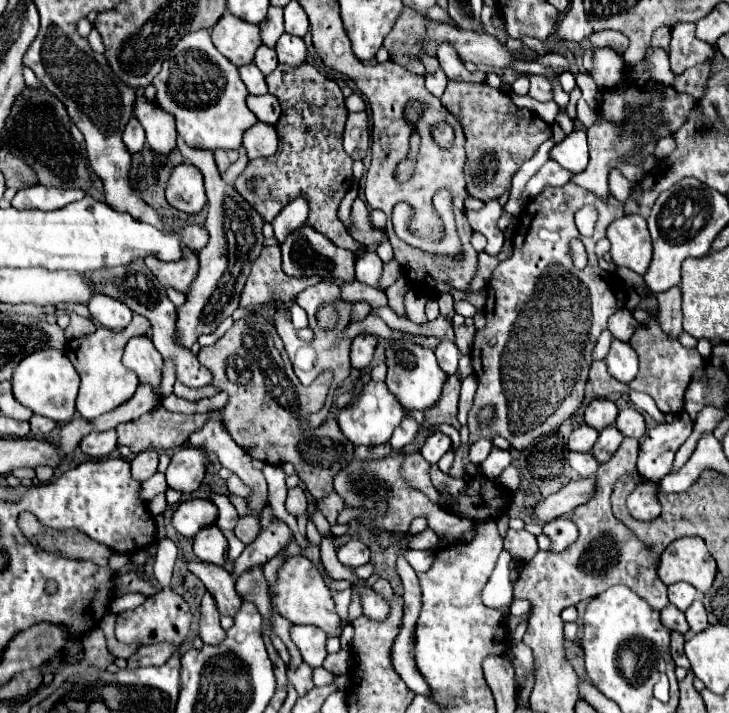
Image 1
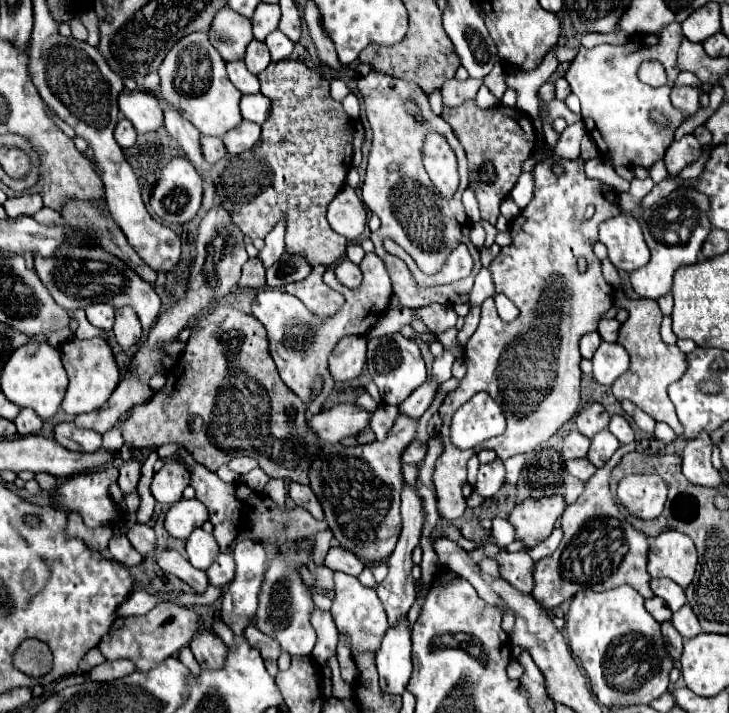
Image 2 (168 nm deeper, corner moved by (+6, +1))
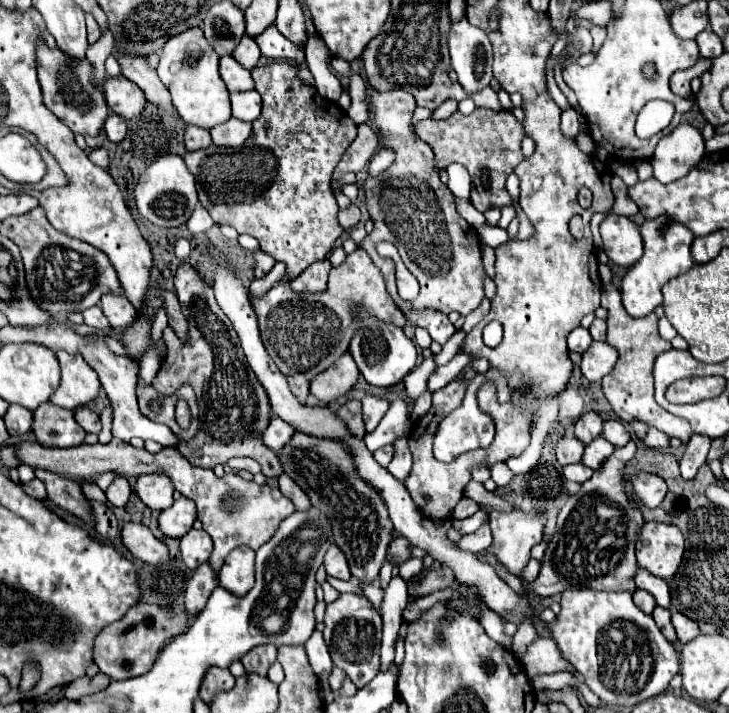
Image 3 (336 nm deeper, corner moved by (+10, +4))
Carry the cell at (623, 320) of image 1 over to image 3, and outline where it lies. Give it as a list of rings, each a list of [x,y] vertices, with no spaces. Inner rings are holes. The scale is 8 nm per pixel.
[[[596,318],[588,330],[590,330],[590,336],[594,340],[606,340],[606,320]]]

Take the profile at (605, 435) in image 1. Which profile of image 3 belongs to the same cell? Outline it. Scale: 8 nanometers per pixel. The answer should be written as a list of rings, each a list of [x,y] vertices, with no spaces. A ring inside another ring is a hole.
[[[598,436],[596,440],[592,440],[582,456],[582,464],[586,464],[592,470],[598,470],[614,452],[614,446],[610,442],[606,442],[602,436]]]

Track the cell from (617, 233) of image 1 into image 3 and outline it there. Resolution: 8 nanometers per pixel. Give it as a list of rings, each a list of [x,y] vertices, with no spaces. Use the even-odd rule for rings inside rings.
[[[608,214],[600,224],[604,252],[618,266],[632,266],[642,256],[639,227],[626,216]]]

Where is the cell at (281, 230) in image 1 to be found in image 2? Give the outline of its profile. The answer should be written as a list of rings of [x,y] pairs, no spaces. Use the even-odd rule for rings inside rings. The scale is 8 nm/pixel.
[[[280,219],[274,229],[266,235],[266,245],[264,249],[258,253],[258,257],[262,259],[264,267],[270,267],[274,265],[280,257],[282,257],[282,251],[284,251],[284,235],[286,235],[286,219]]]

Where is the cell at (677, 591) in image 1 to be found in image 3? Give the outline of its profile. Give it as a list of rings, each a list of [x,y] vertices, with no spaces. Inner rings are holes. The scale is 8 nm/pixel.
[[[638,568],[638,572],[634,574],[634,582],[636,582],[636,588],[650,592],[658,606],[670,608],[670,588],[668,588],[666,580],[646,572],[644,568]]]

